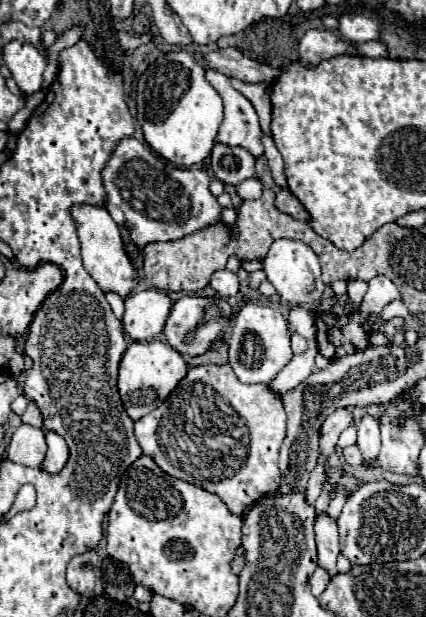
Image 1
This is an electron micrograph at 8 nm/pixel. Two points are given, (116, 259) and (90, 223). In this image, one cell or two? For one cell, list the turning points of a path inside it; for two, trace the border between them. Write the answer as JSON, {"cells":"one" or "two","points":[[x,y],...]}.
{"cells":"one","points":[[98,239]]}

